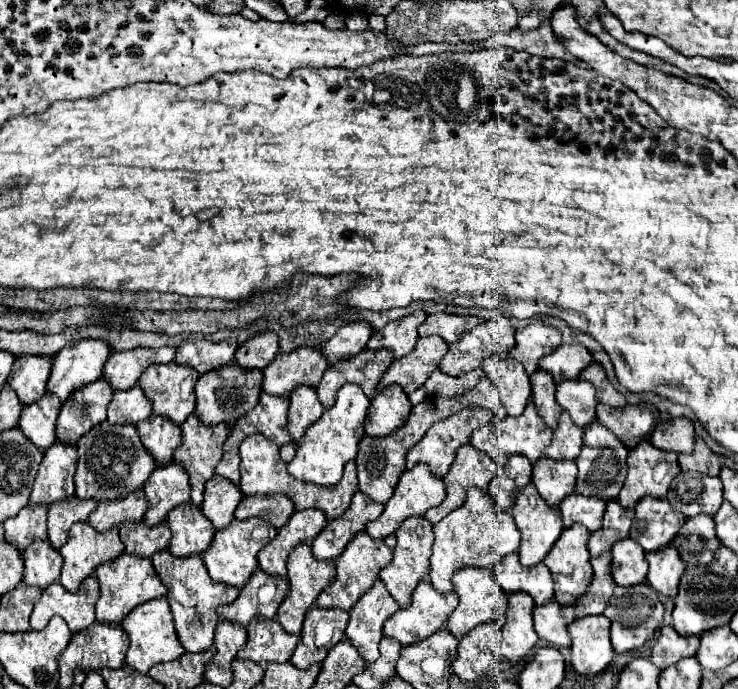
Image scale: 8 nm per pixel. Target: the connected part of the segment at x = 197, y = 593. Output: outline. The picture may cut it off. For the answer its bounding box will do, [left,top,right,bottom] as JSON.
[152,550,238,652]

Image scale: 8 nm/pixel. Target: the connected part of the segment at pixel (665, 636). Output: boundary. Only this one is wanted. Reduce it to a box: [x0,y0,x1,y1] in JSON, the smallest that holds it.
[650,626,700,668]

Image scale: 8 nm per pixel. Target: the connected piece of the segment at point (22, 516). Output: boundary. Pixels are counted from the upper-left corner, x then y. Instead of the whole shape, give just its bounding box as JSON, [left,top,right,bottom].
[4,506,46,552]

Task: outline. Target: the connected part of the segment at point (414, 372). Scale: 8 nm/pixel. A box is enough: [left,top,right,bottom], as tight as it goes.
[378,336,448,394]

